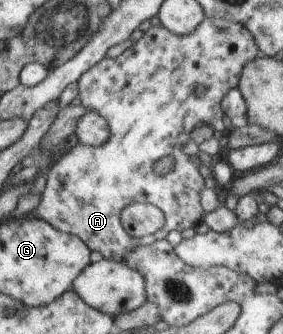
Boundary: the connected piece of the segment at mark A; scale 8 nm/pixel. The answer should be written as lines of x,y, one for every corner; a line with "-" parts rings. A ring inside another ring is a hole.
205,17
196,26
196,29
193,29
186,35
175,34
169,29
166,29
161,23
151,26
134,45
126,49
121,55
116,58
104,58
102,61
99,61
77,81
79,85
78,96
80,97
82,106
85,106
92,112
99,113
108,121
110,129
109,138
99,146
89,146
79,143
75,147
72,147
68,153
64,153
58,161
53,160
50,163
48,174
46,175
46,189
42,193
41,202
26,216
38,216
46,220
49,224
52,224
58,230
81,237
82,241
86,242
87,246
90,246
90,249
98,251
104,258
112,258
118,261
124,260
125,255
129,254
129,251
134,249
137,245
150,245
155,241
166,240
167,237
170,237
170,233
178,233
178,231
182,233
194,233
194,229
198,229
198,225
202,225
207,214
206,209
200,205
200,191
205,190
206,185
210,185
210,181
206,181
206,177
203,177
202,165
198,165
198,161
194,161
194,157
190,156
190,153
186,153
186,145
190,145
190,141
194,141
194,139
192,139
192,131
194,131
194,129
210,126
214,130
224,131
222,122
222,117
224,117
225,113
222,105
223,98
226,97
231,89
239,86
241,73
244,71
244,67
258,55
260,55
260,47
257,45
256,37
254,37
254,33
244,24
227,18
-
199,85
205,85
207,87
207,92
203,96
198,96
195,91
-
164,155
174,155
176,165
174,165
172,173
168,173
166,177
158,177
158,175
154,175
152,165
154,165
160,157
164,157
-
133,202
149,203
161,209
166,219
162,229
158,230
156,233
144,236
143,238
134,238
130,235
130,233
124,229
123,214
124,209

